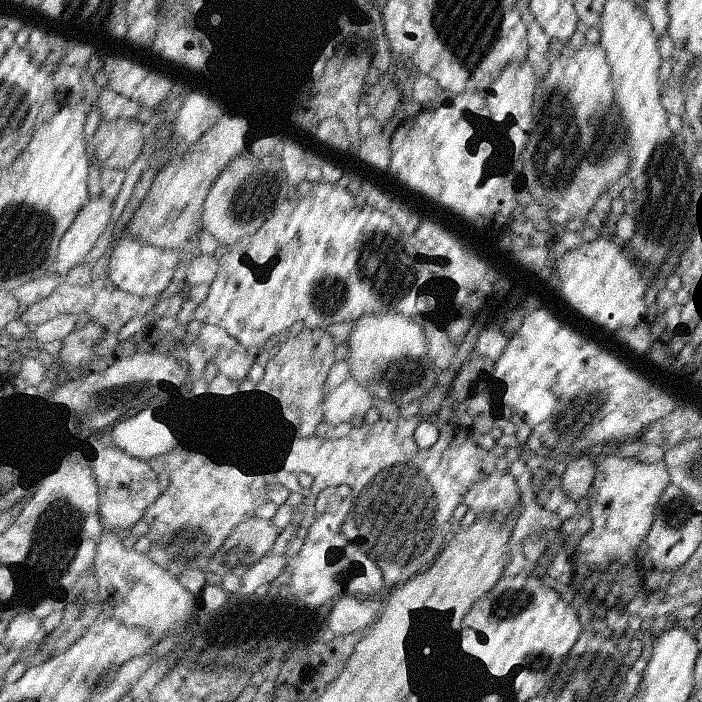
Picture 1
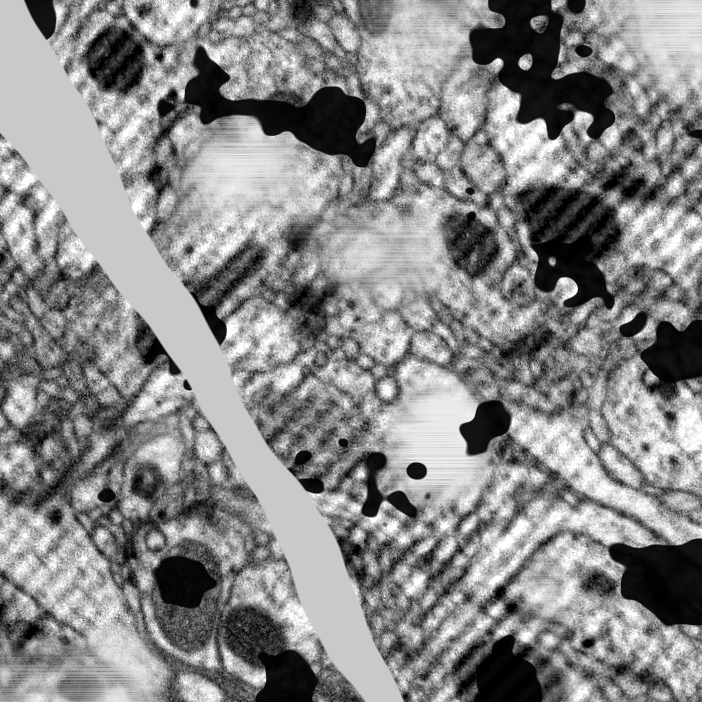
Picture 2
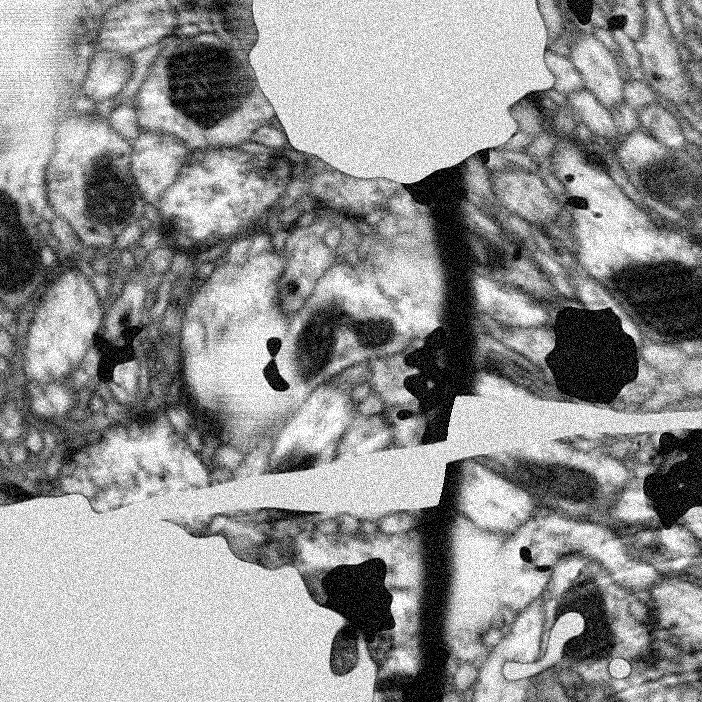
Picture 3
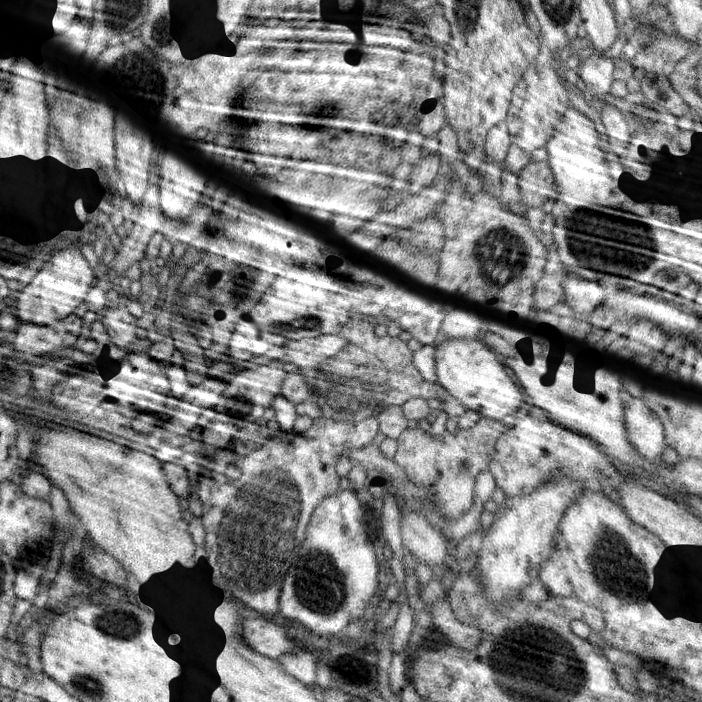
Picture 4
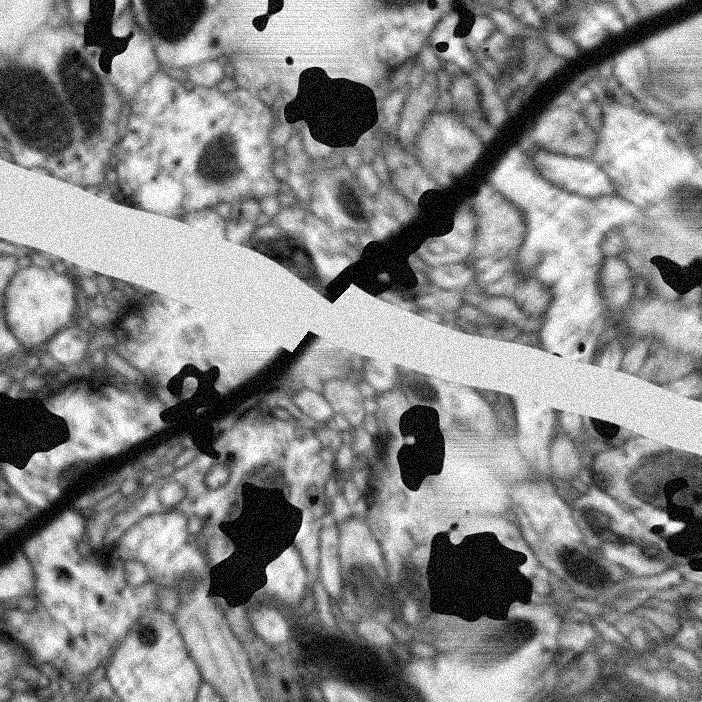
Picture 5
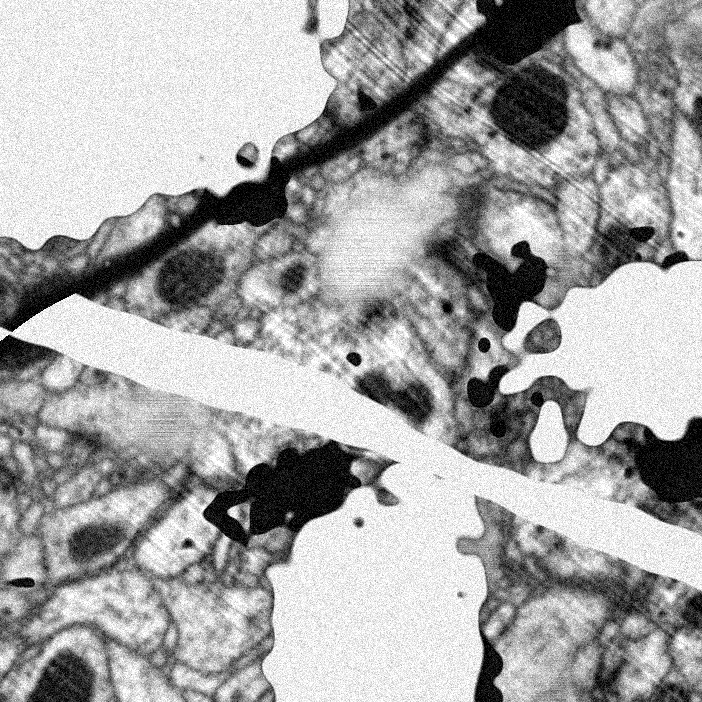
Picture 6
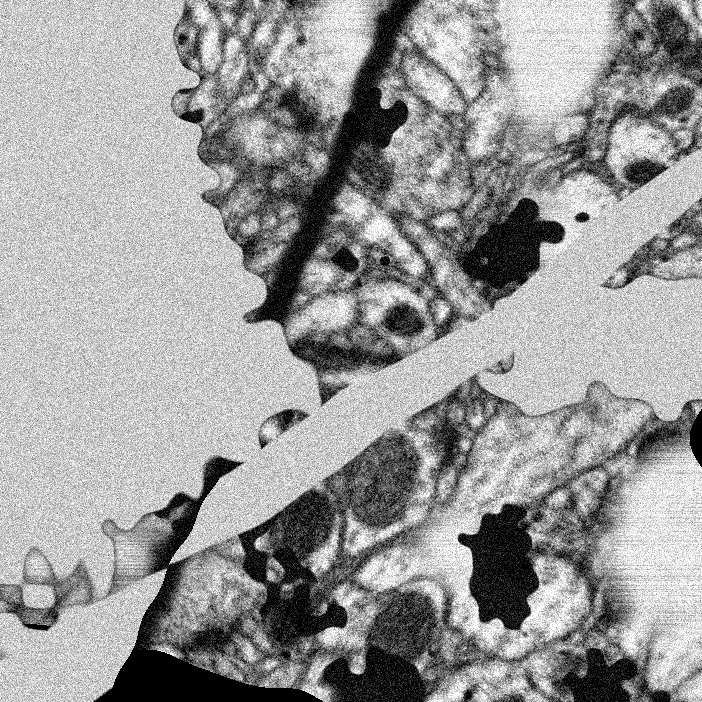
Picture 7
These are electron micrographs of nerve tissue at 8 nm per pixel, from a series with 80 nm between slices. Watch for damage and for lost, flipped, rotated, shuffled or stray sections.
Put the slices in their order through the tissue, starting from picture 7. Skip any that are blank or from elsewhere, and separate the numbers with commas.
7, 2, 4, 6, 3, 1, 5

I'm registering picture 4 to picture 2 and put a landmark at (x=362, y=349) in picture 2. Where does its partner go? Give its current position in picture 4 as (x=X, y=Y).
(x=403, y=324)

